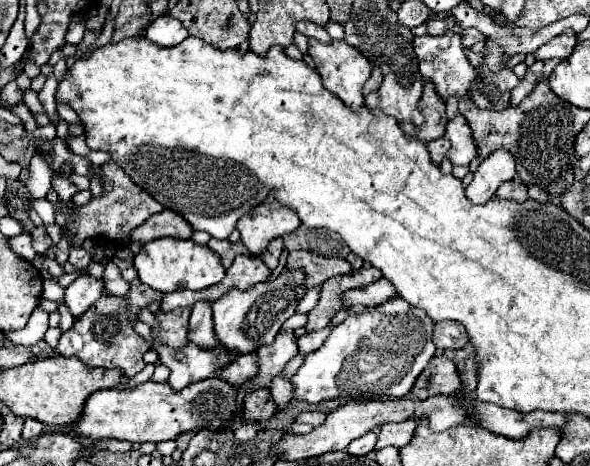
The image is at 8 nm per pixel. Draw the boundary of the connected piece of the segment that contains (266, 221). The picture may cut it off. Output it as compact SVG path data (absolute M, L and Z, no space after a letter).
M270 193L264 203L238 221L236 229L240 231L240 239L252 255L262 255L272 239L284 237L300 225L298 215L274 199L274 193Z

